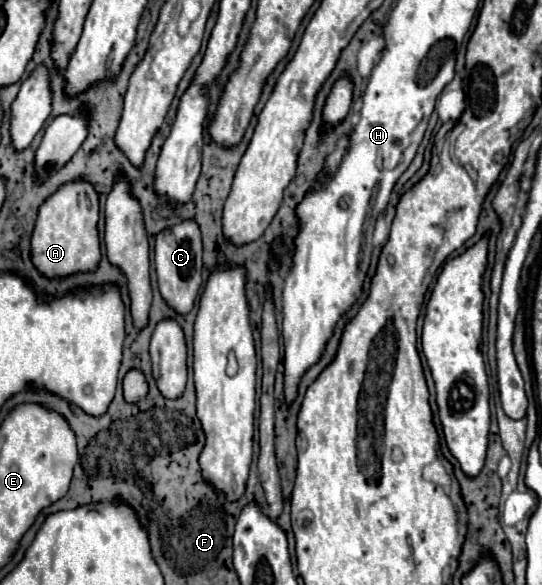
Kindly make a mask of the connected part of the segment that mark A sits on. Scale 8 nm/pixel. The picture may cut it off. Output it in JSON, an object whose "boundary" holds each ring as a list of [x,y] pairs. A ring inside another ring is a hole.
{"boundary":[[[78,177],[62,183],[38,211],[34,235],[32,235],[32,261],[46,277],[66,277],[76,271],[92,271],[100,261],[100,237],[98,237],[98,191],[96,187]]]}

